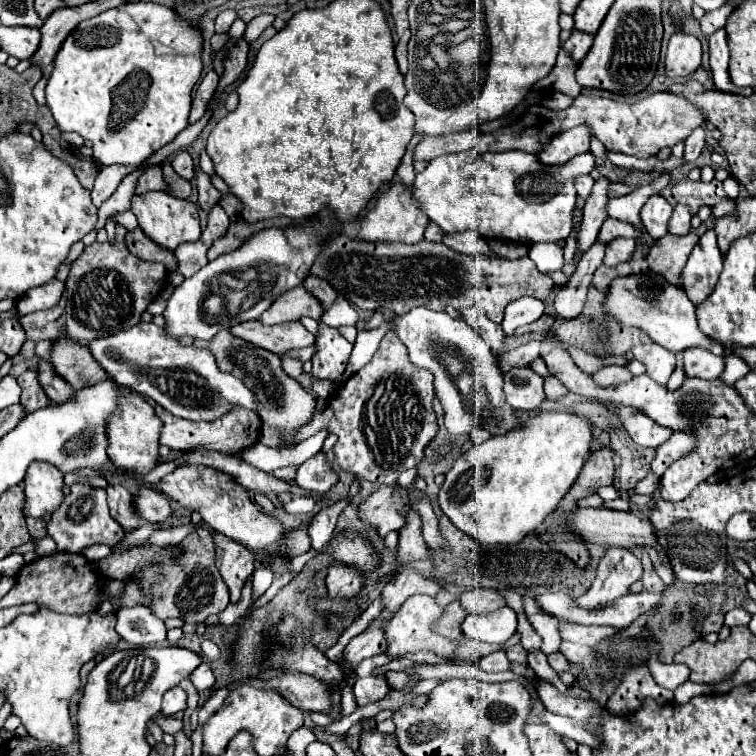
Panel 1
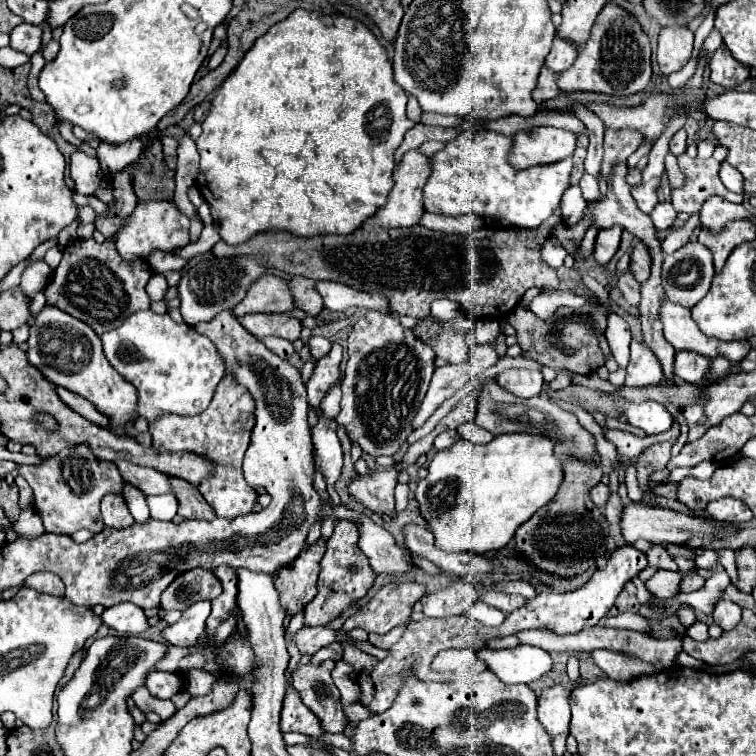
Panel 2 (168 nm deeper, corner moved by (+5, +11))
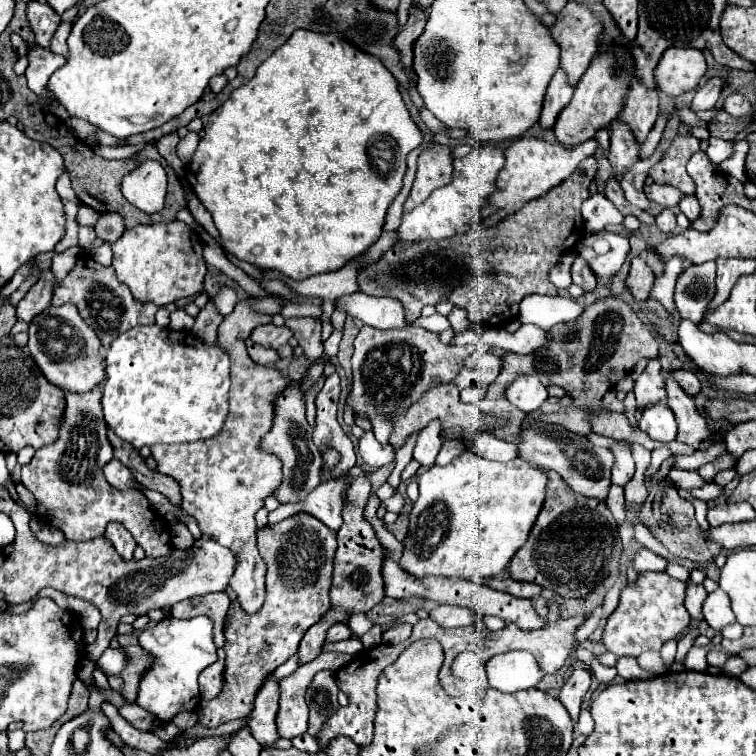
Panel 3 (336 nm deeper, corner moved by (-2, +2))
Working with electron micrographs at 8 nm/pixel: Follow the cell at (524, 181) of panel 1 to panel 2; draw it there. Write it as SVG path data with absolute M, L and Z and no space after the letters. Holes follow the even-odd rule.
M461 132L455 140L447 142L443 150L433 154L433 172L423 188L423 208L431 214L443 216L463 216L467 212L475 212L479 216L505 216L513 226L519 228L537 228L543 220L547 220L553 210L559 206L563 192L569 188L569 174L573 168L571 158L565 158L555 164L535 166L529 170L515 170L507 162L507 152L513 146L511 138L499 132Z

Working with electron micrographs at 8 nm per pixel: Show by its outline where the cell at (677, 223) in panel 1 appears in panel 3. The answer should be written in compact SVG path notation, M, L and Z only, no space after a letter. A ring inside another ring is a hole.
M664 209L662 213L656 215L656 225L664 233L672 233L676 229L676 215L670 209Z

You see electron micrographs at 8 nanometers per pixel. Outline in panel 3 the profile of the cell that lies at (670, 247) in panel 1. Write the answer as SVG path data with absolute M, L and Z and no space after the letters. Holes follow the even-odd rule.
M642 257L632 259L632 267L630 267L630 275L626 279L626 285L630 287L634 299L638 299L638 301L644 301L650 295L654 283L650 283L650 269Z

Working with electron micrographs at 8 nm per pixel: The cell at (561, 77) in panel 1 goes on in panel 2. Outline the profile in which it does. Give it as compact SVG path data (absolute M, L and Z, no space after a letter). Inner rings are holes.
M543 66L541 74L539 74L539 84L533 90L533 100L537 104L543 104L543 102L555 98L557 94L559 94L559 88L557 88L557 82L555 82L555 74L547 66Z

